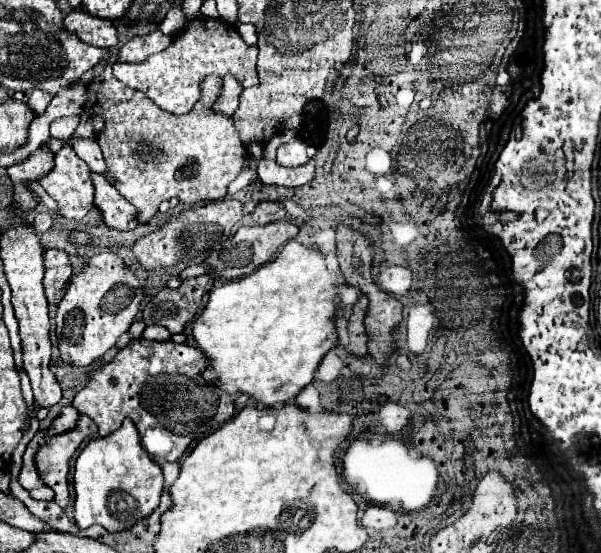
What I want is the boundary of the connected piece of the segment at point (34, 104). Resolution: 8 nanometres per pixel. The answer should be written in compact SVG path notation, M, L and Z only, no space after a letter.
M35 89L35 91L31 93L31 97L29 97L27 105L29 105L29 109L31 109L35 115L41 115L41 113L45 111L45 107L49 105L49 101L51 101L49 93L43 93L43 91Z

